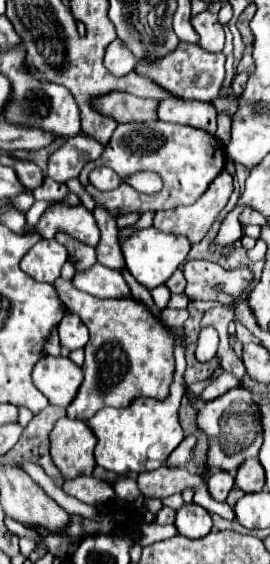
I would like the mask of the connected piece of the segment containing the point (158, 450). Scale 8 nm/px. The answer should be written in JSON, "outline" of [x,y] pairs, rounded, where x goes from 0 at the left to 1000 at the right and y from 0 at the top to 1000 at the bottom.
{"outline":[[[652,599],[648,674],[633,681],[626,702],[611,709],[567,709],[567,706],[500,706],[485,720],[470,723],[381,723],[344,741],[322,745],[337,755],[337,766],[359,777],[352,791],[352,819],[441,844],[485,837],[559,837],[611,823],[626,805],[663,791],[678,780],[678,762],[656,745],[656,723],[678,706],[678,660],[685,660],[685,612],[670,599]]]}

